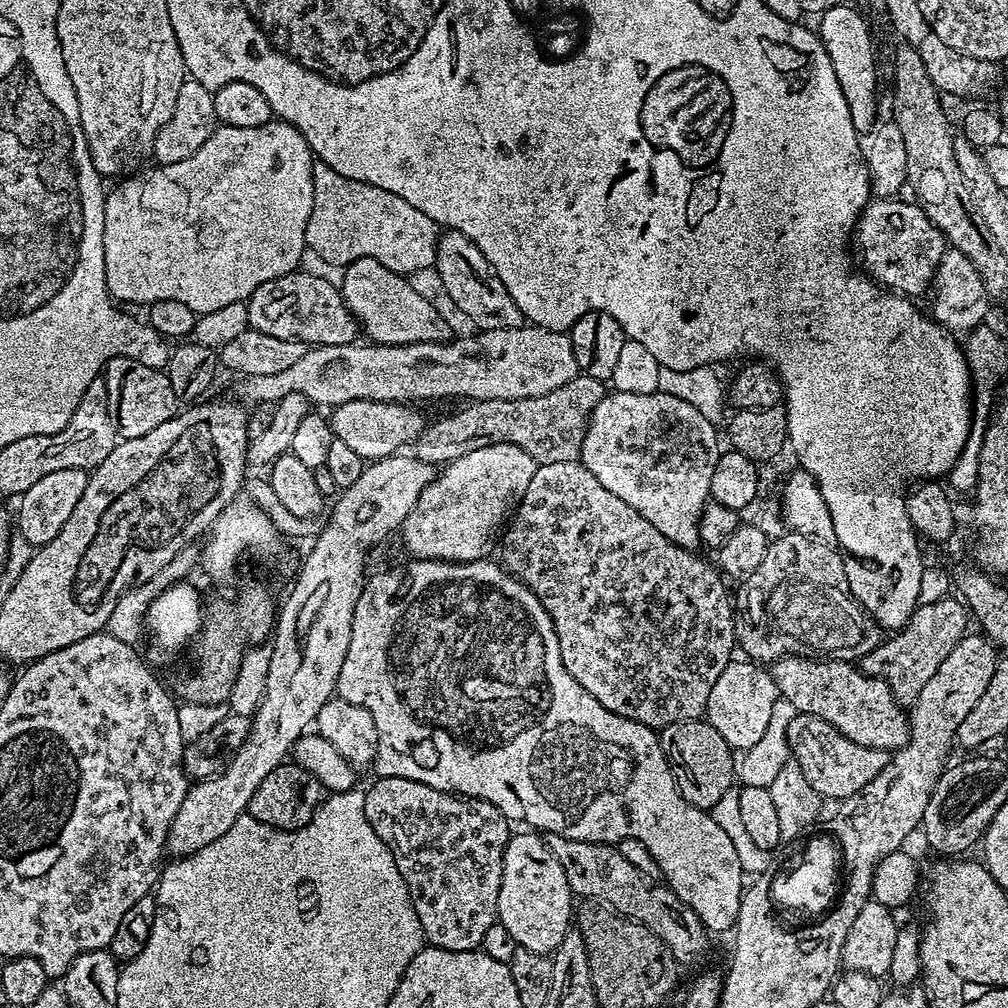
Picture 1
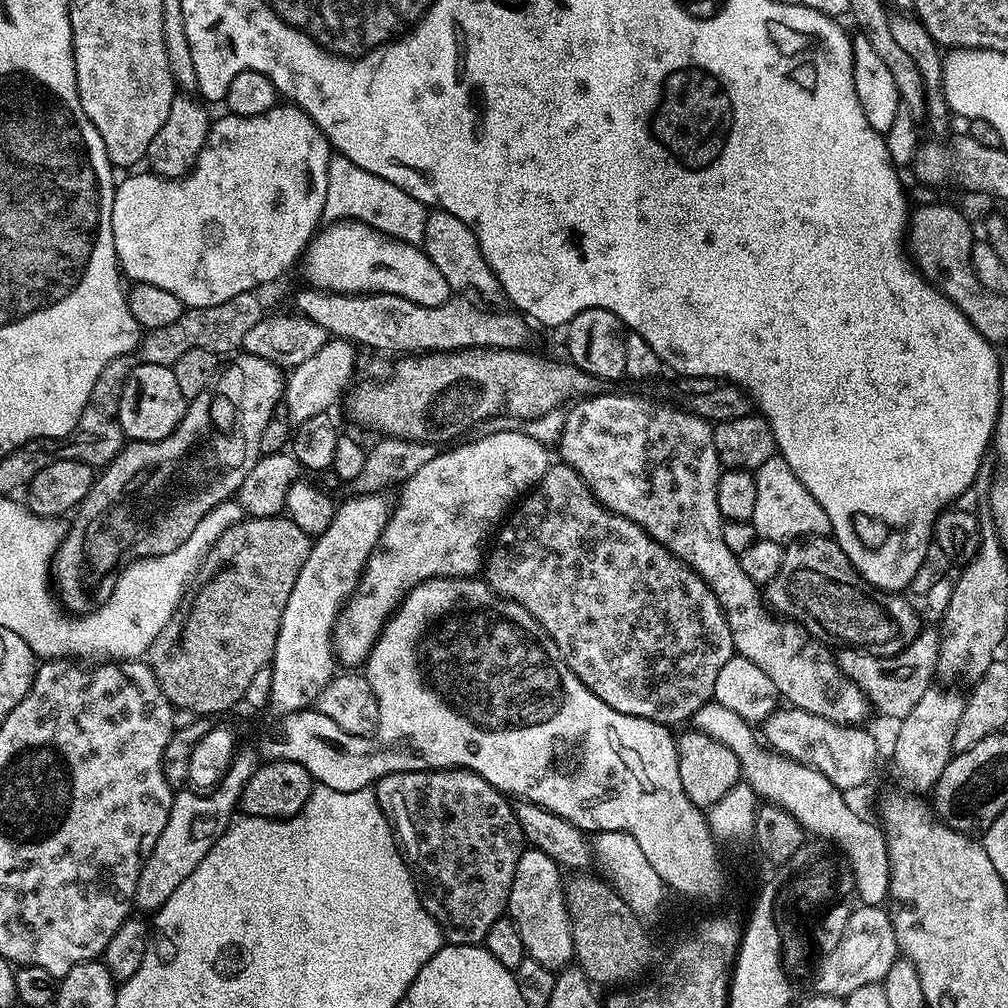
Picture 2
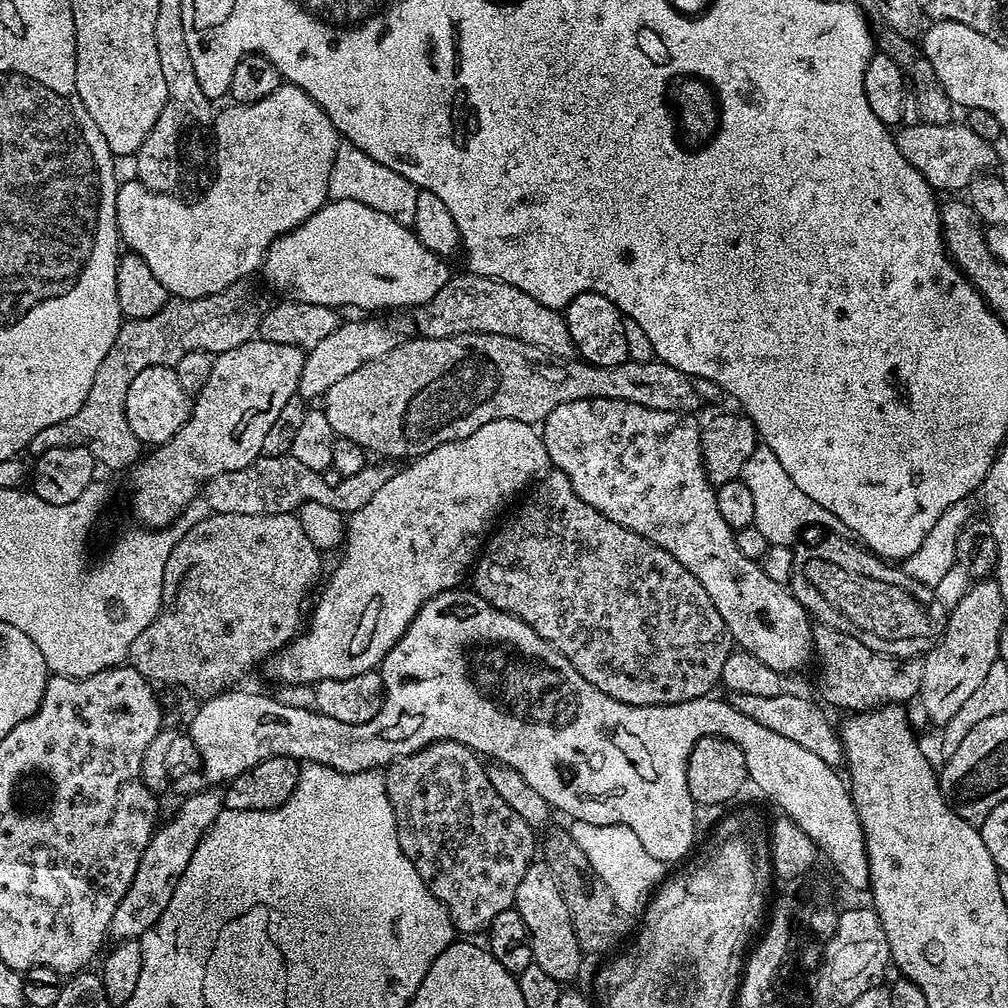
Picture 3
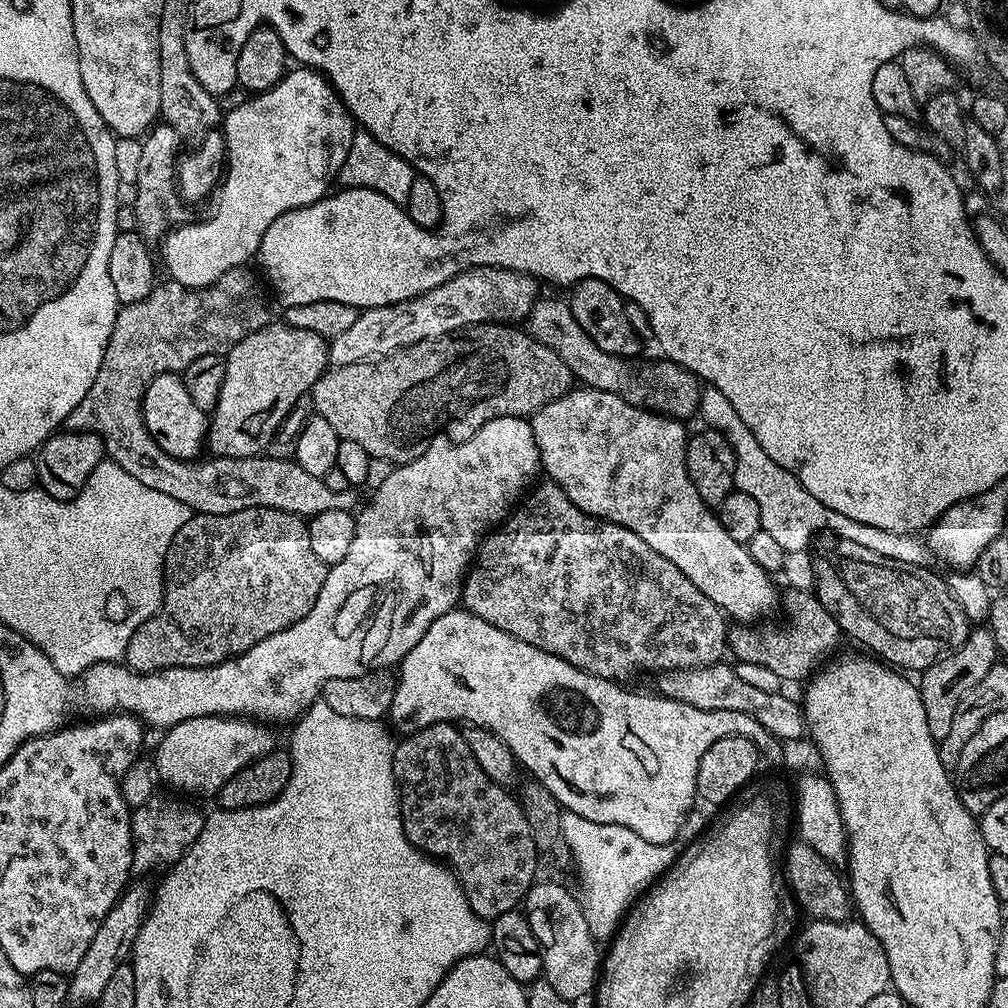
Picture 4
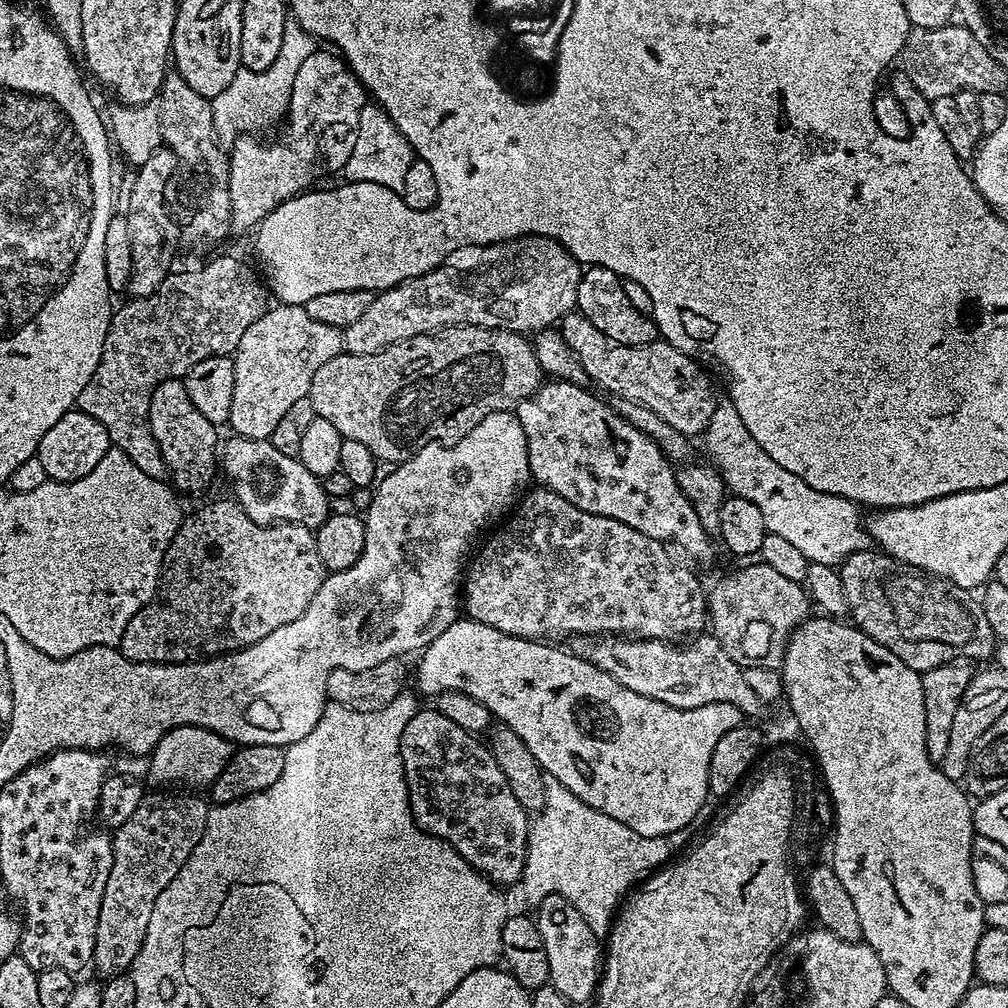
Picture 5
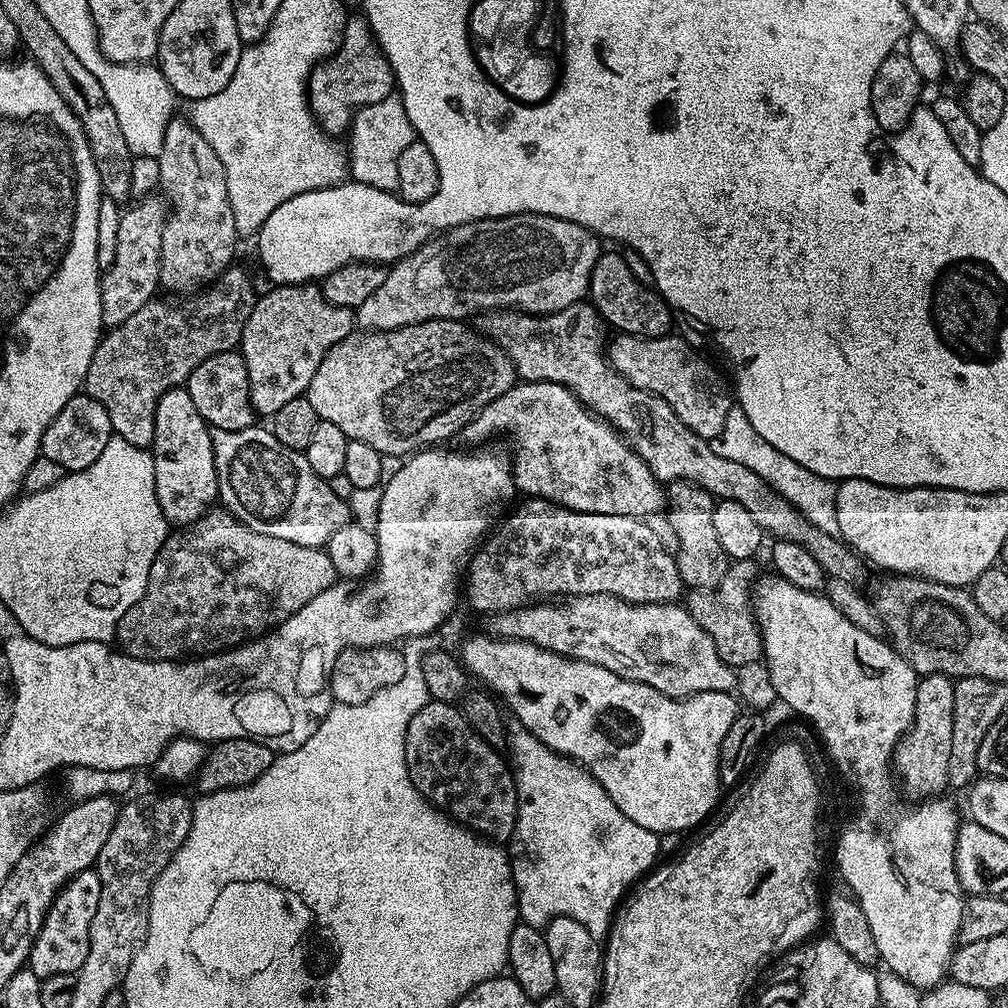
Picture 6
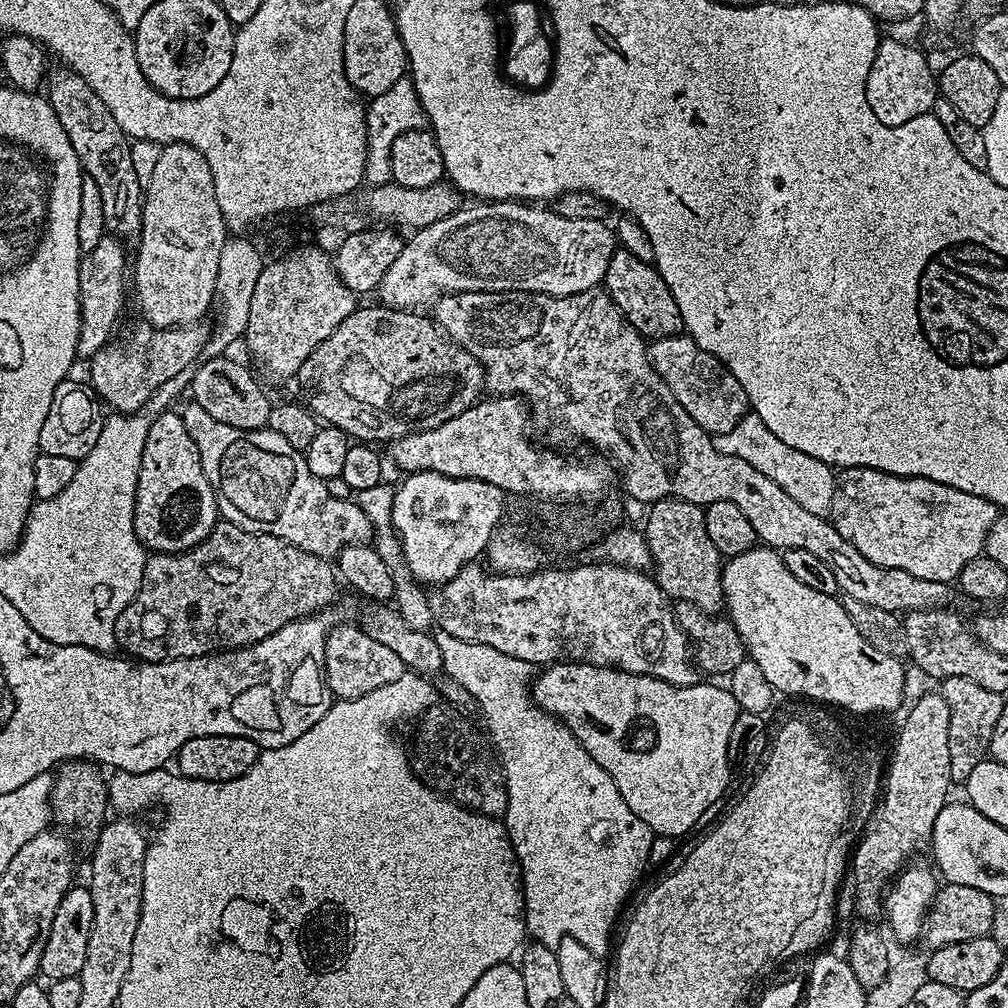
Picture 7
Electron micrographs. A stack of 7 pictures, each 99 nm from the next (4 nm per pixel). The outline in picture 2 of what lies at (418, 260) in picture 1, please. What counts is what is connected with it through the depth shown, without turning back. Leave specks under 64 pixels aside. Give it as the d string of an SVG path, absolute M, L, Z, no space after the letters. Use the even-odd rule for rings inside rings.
M329 155L323 214L325 221L365 224L385 238L420 246L424 242L428 214L429 209L425 204L418 202L418 198L410 198L410 194L394 186L394 182L386 182L386 178L378 178L378 174L370 174L370 170L354 166L345 156Z

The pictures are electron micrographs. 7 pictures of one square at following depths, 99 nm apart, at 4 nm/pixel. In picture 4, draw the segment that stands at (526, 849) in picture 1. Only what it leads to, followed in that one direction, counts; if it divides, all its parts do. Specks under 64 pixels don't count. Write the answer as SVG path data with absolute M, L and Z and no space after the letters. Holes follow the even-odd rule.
M542 880L533 883L522 901L523 911L540 943L544 963L542 976L550 982L550 986L554 986L554 990L558 990L558 994L562 994L562 998L579 1002L588 991L589 995L597 987L602 952L596 949L599 948L598 942L590 934L581 901L574 892L572 897L570 889L552 880Z

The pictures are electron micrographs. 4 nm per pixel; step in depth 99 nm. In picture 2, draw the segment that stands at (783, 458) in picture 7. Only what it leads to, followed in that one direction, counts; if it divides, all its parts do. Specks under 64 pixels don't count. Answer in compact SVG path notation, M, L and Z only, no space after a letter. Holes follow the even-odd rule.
M780 455L771 456L755 469L754 478L758 491L751 524L759 539L786 546L805 536L826 536L831 533L825 508L802 486L802 482L790 470L789 463Z

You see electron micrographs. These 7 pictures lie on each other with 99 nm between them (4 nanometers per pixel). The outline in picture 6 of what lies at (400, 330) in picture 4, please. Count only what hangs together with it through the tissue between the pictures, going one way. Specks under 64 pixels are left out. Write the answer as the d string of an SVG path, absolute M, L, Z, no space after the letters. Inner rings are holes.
M523 212L513 216L470 222L457 228L450 228L448 232L441 232L439 236L427 240L417 252L412 252L404 260L397 260L395 264L391 265L384 273L382 286L378 286L378 290L374 290L374 294L370 294L370 298L366 298L366 302L362 302L362 306L358 306L354 310L354 320L361 329L374 332L389 332L395 328L410 326L427 320L460 320L464 318L467 312L483 314L489 310L519 310L534 316L549 316L551 312L566 310L566 306L574 306L581 303L588 296L588 283L592 277L594 262L598 262L601 251L601 241L593 236L587 228L578 226L574 222L566 222L562 218L550 218L542 214Z

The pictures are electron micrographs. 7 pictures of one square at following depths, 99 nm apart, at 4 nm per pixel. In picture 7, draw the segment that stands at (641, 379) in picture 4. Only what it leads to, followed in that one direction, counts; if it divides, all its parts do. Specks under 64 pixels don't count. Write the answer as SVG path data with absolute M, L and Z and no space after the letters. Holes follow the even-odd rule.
M681 334L651 341L648 359L666 386L670 386L670 394L674 394L682 410L709 434L732 431L744 416L749 415L748 395L742 390L742 382L734 378L717 356L698 347L691 336Z

